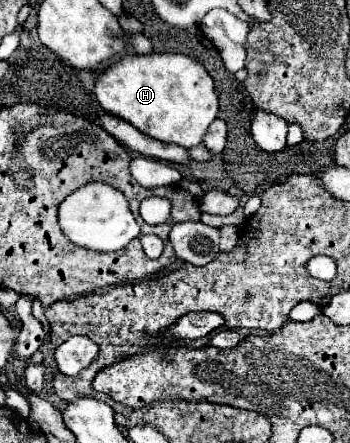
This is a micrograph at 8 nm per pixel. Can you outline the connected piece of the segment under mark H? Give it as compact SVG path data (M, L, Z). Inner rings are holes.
M181 53L129 55L123 61L109 67L97 79L95 97L109 115L115 115L131 123L135 129L157 141L175 143L185 149L203 143L213 153L221 153L225 147L227 125L223 119L215 119L219 103L213 89L213 79L201 63L197 63L187 55Z

